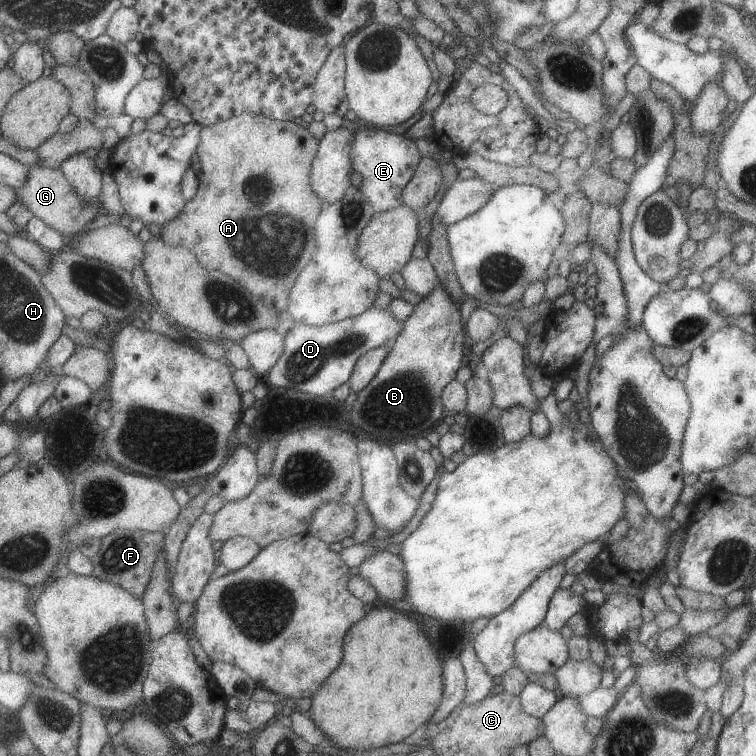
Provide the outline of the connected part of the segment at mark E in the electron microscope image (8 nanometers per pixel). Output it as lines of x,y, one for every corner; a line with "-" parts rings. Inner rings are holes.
359,129
351,138
350,168
361,176
361,184
357,190
369,202
369,206
377,212
387,212
402,205
401,191
413,176
421,157
414,140
403,135
391,134
386,131

